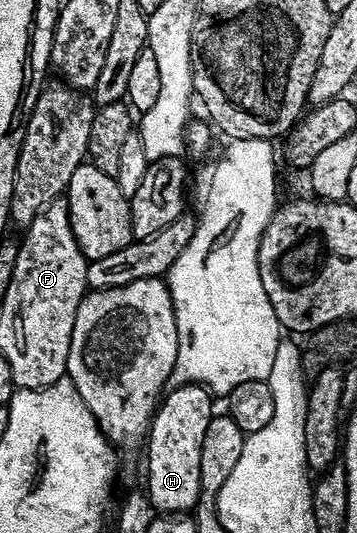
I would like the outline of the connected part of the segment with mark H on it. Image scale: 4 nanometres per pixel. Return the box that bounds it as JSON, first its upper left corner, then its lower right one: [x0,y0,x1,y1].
[145,385,213,515]

